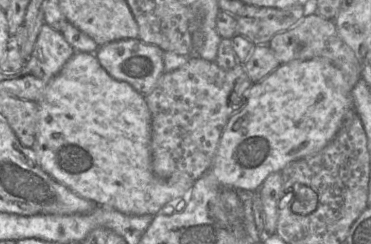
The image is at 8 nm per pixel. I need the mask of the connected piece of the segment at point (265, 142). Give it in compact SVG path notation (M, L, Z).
M313 58L308 60L293 60L281 63L274 71L258 82L254 82L248 92L248 97L243 108L230 117L221 135L215 157L210 169L224 188L244 189L258 191L266 177L273 172L281 170L290 162L313 155L322 150L339 131L345 115L354 108L351 91L347 91L347 83L341 71L326 58Z

